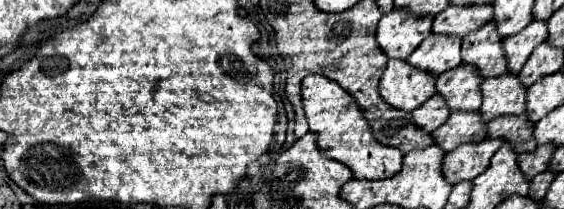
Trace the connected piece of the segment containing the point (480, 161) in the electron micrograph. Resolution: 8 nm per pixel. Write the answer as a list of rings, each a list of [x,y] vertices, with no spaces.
[[[502,138],[483,139],[479,143],[463,143],[461,147],[449,151],[443,159],[443,173],[453,183],[475,179],[481,175],[493,157],[493,153],[504,143]]]

